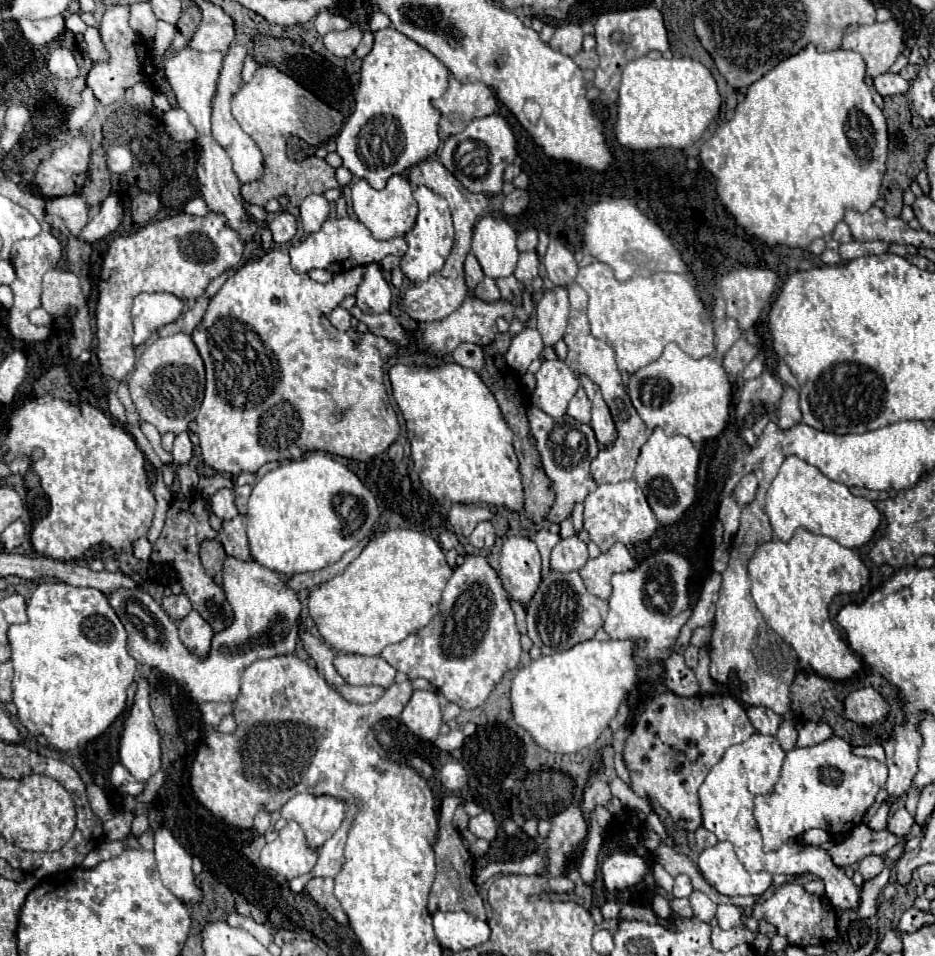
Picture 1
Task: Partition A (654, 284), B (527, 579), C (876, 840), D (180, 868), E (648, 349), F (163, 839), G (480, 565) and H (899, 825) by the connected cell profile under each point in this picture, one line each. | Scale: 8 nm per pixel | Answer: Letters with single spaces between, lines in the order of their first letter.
A E
B
C
D F
G
H

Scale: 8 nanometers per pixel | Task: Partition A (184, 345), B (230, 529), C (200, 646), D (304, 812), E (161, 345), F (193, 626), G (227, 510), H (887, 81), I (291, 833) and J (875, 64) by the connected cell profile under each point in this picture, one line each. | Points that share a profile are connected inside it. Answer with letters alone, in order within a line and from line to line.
A E
B
C F
D
G
H
I
J

